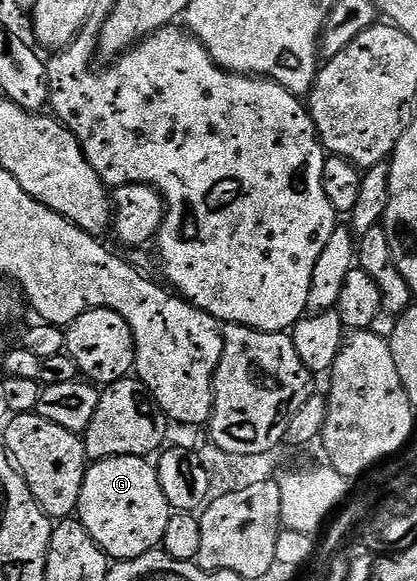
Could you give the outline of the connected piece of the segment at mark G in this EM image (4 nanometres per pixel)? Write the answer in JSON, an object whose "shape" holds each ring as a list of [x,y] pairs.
{"shape":[[[105,458],[86,469],[79,520],[113,560],[128,560],[156,551],[165,541],[171,507],[149,458]]]}

